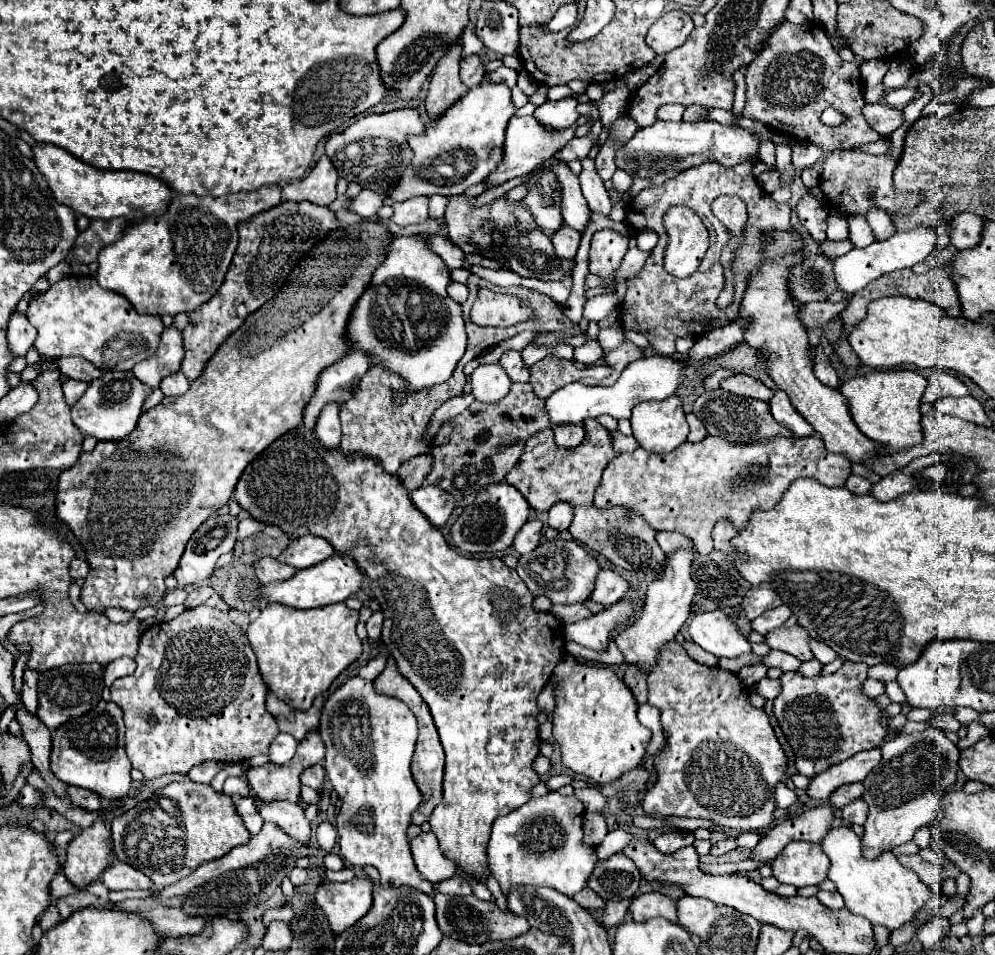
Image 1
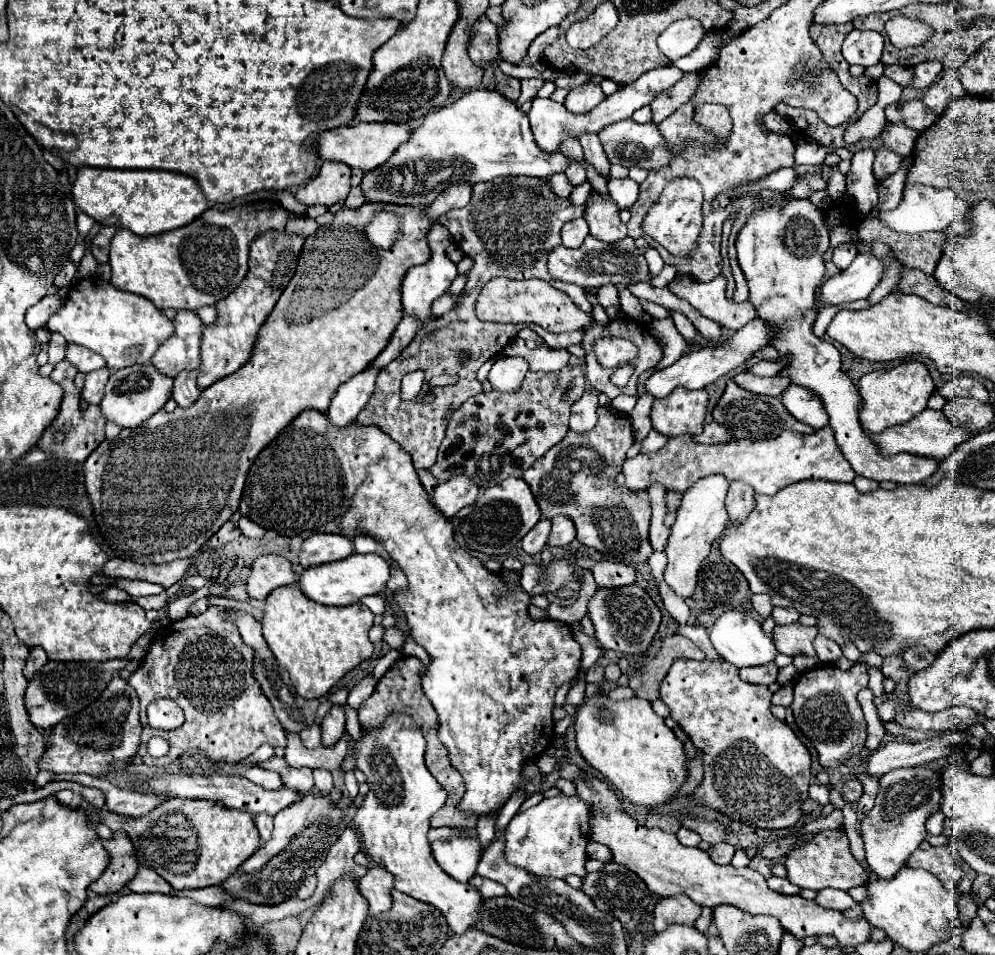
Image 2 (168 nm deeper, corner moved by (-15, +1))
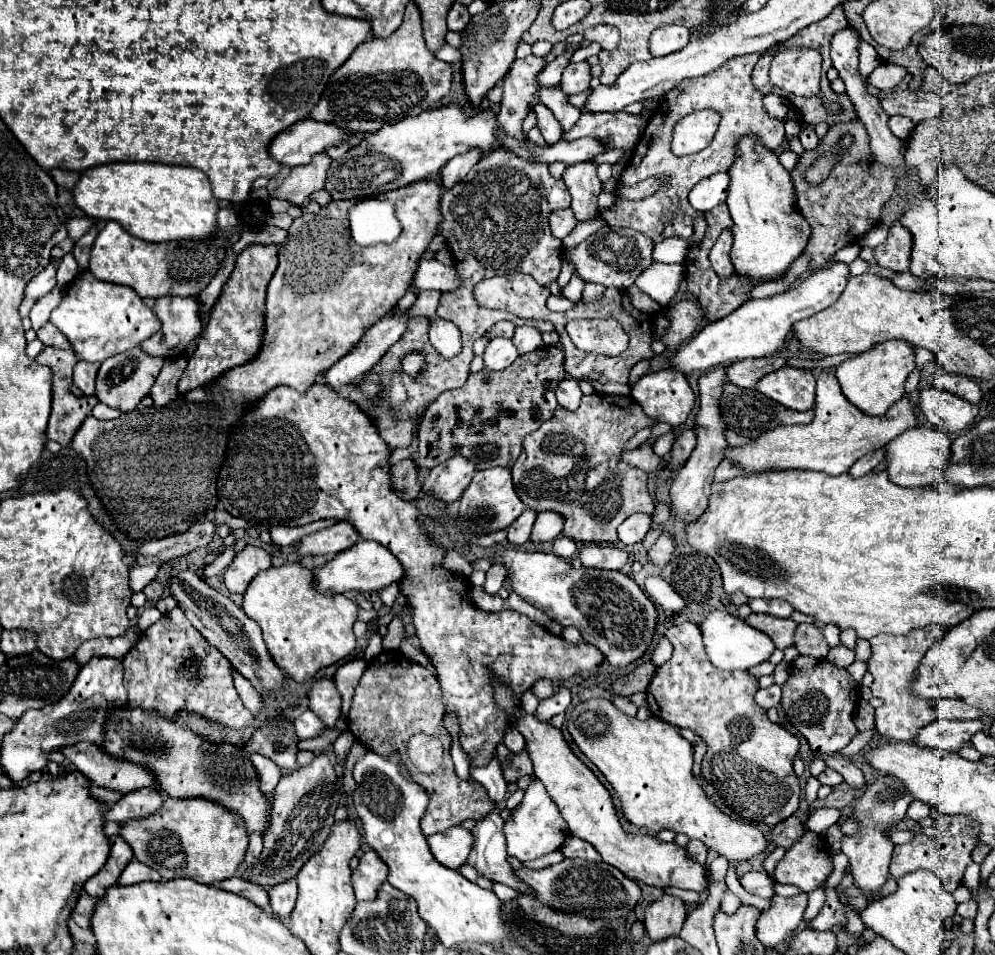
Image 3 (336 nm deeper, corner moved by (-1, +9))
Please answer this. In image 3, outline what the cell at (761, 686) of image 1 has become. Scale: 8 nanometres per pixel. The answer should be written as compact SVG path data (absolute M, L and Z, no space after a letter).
M772 685L772 687L768 687L768 689L760 689L760 691L756 693L756 703L758 703L760 707L764 707L764 709L776 707L776 705L780 703L780 693L782 693L782 689L780 689L778 685Z

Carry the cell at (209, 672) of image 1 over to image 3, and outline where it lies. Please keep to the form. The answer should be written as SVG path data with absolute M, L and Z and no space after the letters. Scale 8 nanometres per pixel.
M172 609L160 621L150 625L140 641L122 659L124 685L132 707L156 713L172 721L178 713L196 713L206 721L228 729L244 729L254 721L254 715L242 705L234 687L234 667L214 649L188 621L182 609Z

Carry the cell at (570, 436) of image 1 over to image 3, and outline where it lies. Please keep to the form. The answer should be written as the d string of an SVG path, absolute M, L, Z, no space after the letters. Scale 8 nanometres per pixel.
M564 379L556 389L556 399L558 399L562 409L576 411L580 405L580 399L582 399L582 391L580 391L578 381L576 379Z

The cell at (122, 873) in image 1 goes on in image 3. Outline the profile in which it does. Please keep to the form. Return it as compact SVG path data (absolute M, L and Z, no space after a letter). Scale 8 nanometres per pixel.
M130 861L126 865L126 869L122 871L118 885L134 885L134 883L142 883L142 881L158 881L160 875L156 869L140 863L140 861Z

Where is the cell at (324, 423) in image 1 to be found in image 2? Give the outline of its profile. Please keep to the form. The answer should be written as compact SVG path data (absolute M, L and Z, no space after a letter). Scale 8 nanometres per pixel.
M368 367L338 387L328 409L328 419L332 421L332 425L346 427L356 421L362 405L366 405L374 391L374 381L378 373L378 367Z

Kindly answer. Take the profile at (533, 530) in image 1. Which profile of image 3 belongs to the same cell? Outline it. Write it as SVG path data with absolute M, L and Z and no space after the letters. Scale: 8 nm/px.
M526 509L510 527L508 527L508 541L512 545L524 545L528 539L530 539L530 531L532 531L532 525L534 525L534 519L536 519L536 513Z

